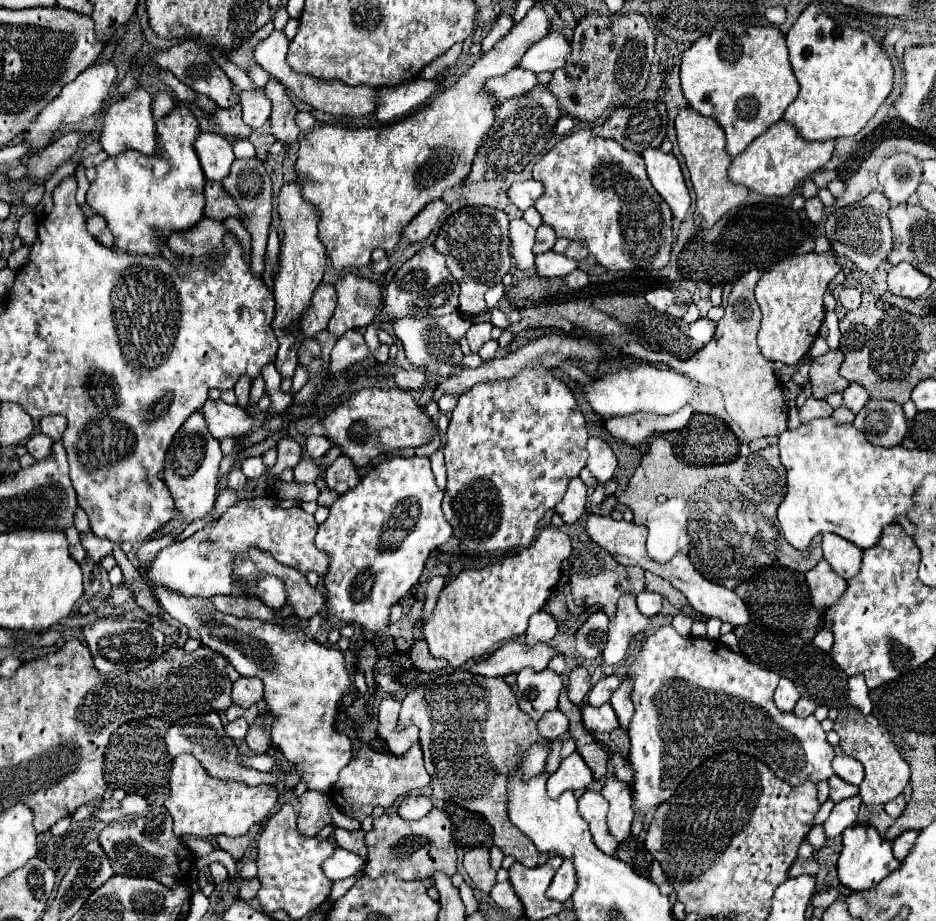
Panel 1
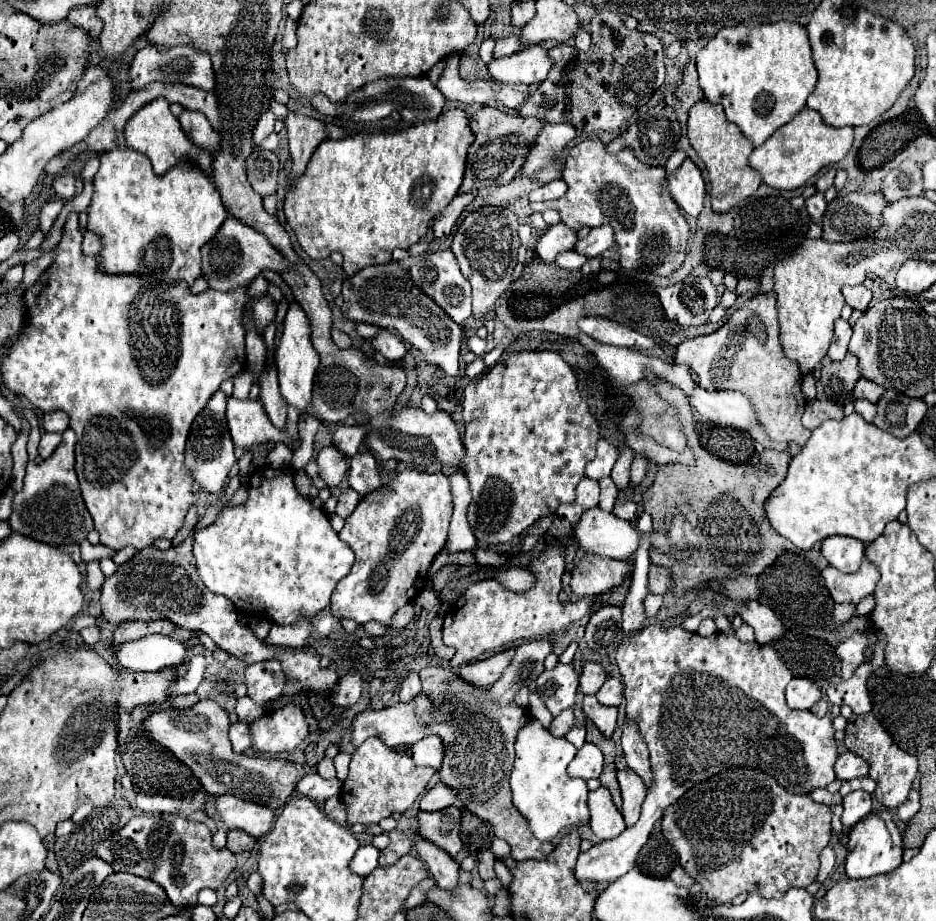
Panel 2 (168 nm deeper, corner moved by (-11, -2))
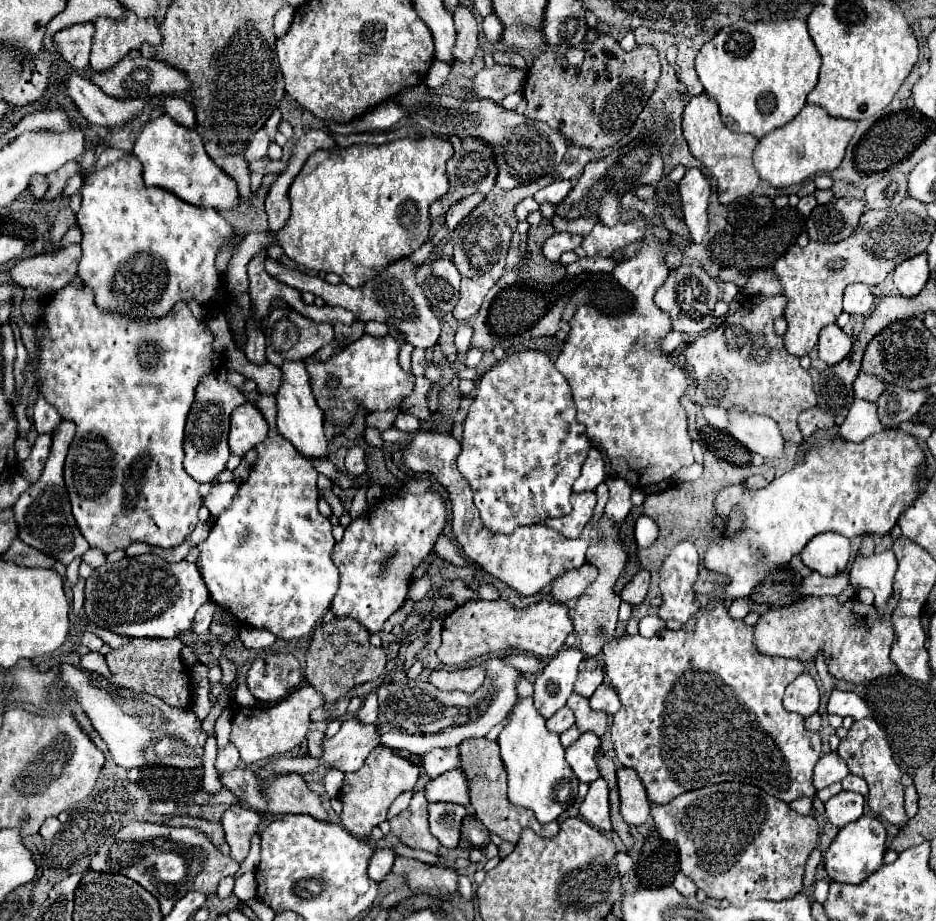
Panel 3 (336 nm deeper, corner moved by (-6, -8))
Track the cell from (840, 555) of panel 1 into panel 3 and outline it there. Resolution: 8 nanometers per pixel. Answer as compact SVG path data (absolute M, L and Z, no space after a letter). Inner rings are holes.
M826 531L810 539L810 543L802 549L800 557L802 563L812 571L818 571L824 577L834 577L848 567L850 541L840 533Z

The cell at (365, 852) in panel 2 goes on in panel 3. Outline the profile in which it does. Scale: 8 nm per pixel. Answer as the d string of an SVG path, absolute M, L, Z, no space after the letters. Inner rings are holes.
M376 849L374 859L370 859L370 867L368 867L370 879L374 879L376 883L384 881L394 865L394 859L396 859L396 853L392 849Z

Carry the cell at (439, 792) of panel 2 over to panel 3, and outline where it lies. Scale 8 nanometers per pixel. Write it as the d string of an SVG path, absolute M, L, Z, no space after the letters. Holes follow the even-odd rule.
M462 769L446 771L444 775L430 779L426 785L426 799L430 803L444 801L444 803L460 803L464 807L470 805L470 783Z

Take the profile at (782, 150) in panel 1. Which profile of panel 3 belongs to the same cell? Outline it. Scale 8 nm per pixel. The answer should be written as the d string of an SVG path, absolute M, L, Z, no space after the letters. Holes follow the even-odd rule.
M804 105L804 109L784 125L782 129L770 131L758 141L754 151L754 165L760 173L760 179L768 181L774 187L788 187L804 183L808 177L816 177L822 173L832 173L844 159L846 145L854 137L856 121L830 117L818 105Z

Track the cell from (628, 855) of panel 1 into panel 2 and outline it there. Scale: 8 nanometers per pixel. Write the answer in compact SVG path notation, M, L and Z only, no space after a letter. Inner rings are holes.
M653 833L637 855L637 869L651 877L667 877L675 865L679 865L677 855L661 833Z

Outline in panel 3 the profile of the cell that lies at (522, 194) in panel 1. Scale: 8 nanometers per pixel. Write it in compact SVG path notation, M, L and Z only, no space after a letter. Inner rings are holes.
M554 181L554 183L550 183L548 187L540 189L540 191L534 195L534 199L536 199L538 203L550 201L552 205L558 205L558 203L564 201L564 197L568 195L570 189L572 189L572 183L570 183L570 181Z

